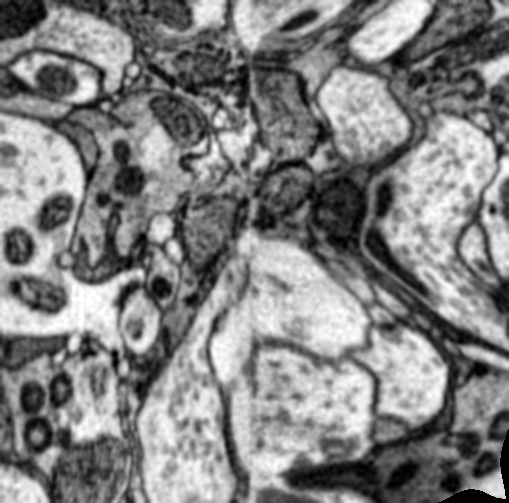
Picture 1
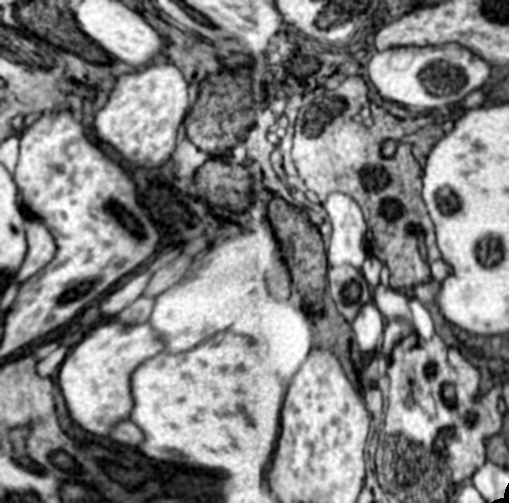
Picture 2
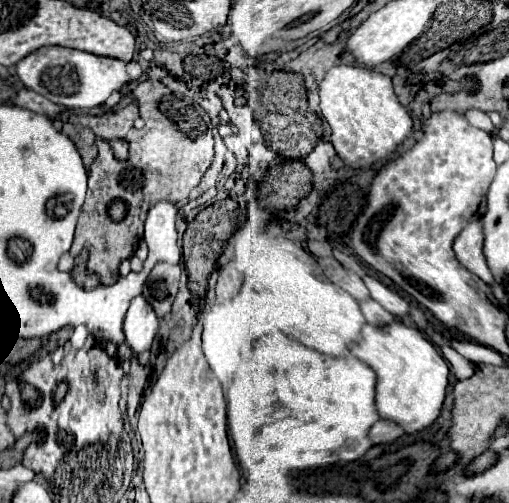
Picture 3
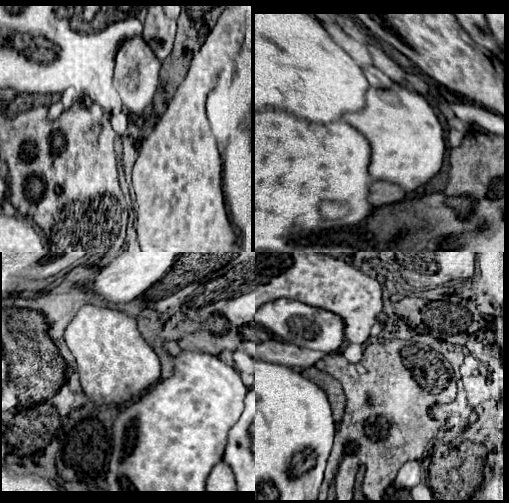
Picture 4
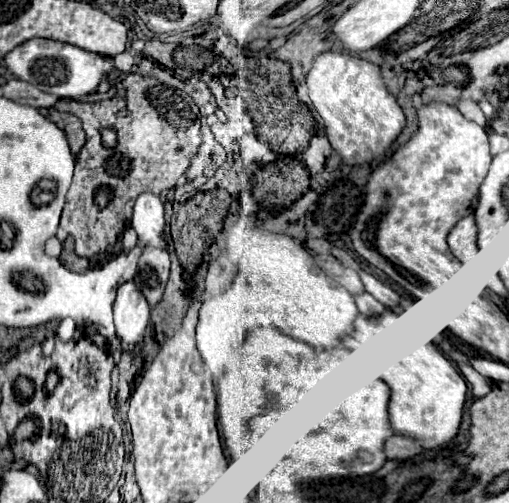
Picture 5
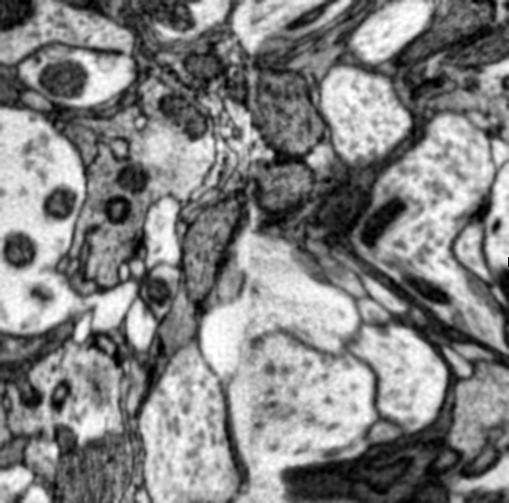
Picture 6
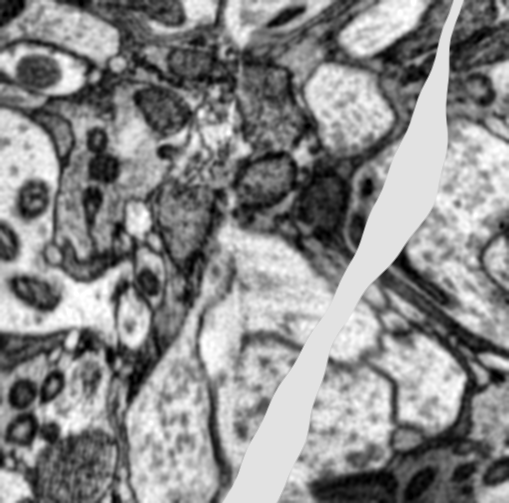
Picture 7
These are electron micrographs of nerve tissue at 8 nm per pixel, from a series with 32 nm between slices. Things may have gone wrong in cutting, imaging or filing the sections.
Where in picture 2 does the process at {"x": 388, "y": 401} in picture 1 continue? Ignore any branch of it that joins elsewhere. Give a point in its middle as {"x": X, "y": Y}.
{"x": 95, "y": 379}

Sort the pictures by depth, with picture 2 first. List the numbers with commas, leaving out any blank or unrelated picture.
2, 6, 3, 5, 7, 1, 4

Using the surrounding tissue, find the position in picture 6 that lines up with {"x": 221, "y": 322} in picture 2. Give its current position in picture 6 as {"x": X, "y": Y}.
{"x": 287, "y": 322}

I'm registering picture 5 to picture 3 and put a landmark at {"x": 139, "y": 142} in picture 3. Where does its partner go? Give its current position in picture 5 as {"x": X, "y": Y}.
{"x": 127, "y": 130}

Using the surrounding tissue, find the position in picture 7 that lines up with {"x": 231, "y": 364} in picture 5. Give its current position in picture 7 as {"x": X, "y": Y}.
{"x": 229, "y": 368}

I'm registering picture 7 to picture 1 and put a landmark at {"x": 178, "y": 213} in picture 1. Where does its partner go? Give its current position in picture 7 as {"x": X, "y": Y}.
{"x": 152, "y": 202}

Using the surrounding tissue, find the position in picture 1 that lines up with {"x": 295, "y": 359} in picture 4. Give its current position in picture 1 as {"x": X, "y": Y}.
{"x": 47, "y": 111}

